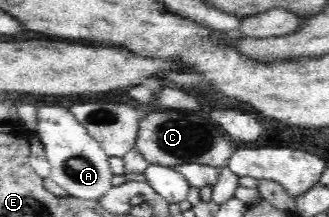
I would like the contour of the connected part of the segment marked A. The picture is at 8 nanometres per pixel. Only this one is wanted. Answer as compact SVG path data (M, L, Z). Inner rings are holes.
M60 106L38 107L36 135L46 151L46 159L51 165L52 178L56 184L64 188L68 197L98 201L112 188L112 178L115 176L109 166L109 155L99 146L86 127L76 121L69 108Z

